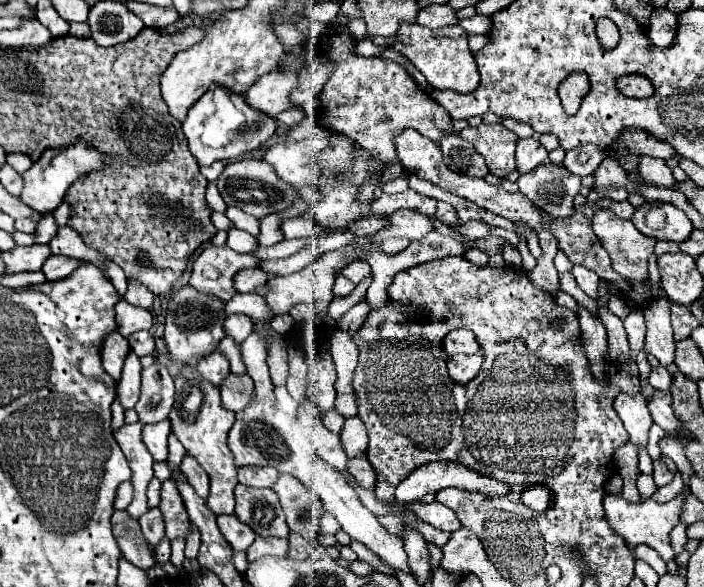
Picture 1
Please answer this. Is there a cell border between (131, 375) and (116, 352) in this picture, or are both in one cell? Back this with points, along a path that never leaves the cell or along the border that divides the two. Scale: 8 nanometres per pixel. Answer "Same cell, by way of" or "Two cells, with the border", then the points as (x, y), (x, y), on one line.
Two cells, with the border (117, 383), (120, 381), (127, 355), (131, 353)

